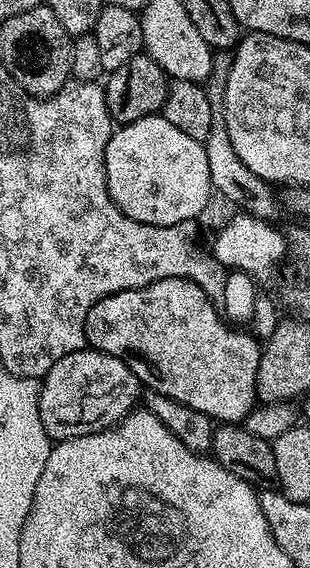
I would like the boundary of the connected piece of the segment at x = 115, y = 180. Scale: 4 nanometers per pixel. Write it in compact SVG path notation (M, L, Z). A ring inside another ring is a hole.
M153 116L123 123L113 129L104 153L106 184L114 204L126 216L151 226L169 226L179 222L199 219L199 214L208 206L208 197L213 197L210 180L210 164L206 160L204 143L199 138L186 136L182 128L170 124L163 116Z

